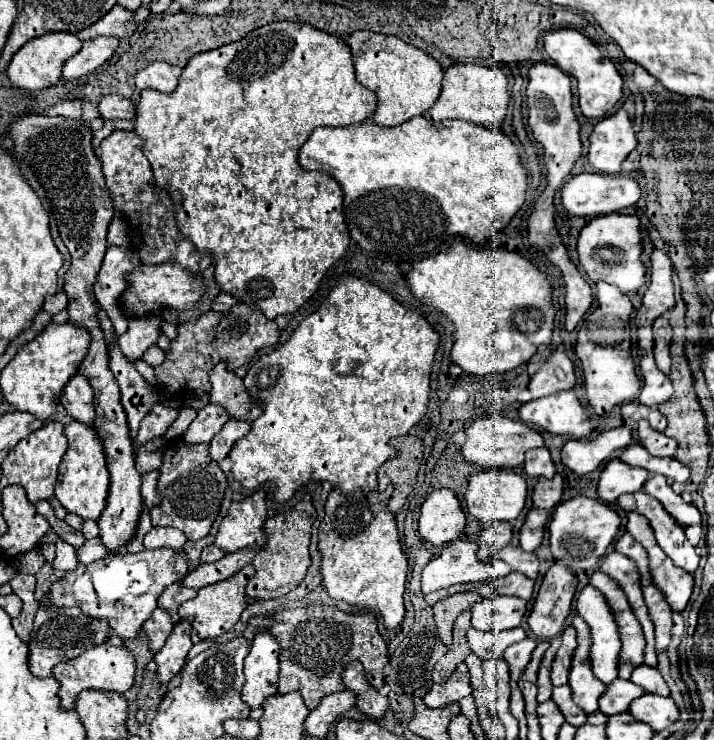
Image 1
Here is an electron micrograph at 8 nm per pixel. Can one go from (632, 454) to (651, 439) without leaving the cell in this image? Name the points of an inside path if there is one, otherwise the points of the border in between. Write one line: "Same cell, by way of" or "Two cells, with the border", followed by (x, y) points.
Two cells, with the border (636, 441), (648, 450), (648, 455), (656, 456), (658, 458)

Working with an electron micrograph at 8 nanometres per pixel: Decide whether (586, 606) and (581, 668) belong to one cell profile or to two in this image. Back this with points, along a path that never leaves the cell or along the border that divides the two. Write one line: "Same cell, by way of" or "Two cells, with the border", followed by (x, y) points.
Two cells, with the border (577, 615), (581, 616), (590, 628), (592, 640), (590, 655), (593, 674), (601, 682), (608, 685)

